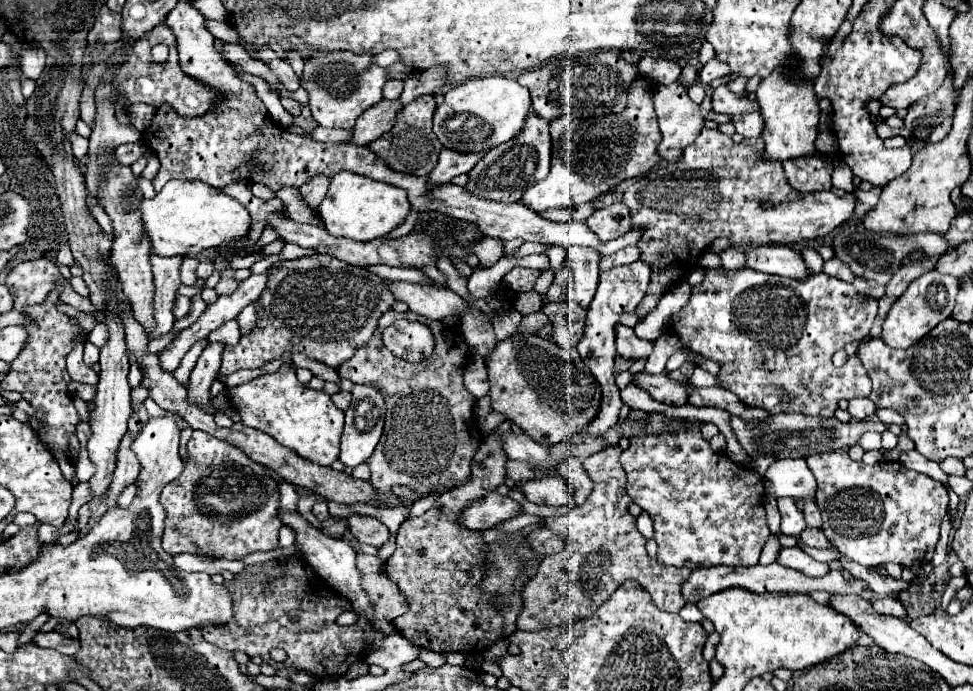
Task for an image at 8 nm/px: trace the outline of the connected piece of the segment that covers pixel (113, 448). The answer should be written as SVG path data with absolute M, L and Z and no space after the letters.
M102 318L102 322L106 322L108 330L110 330L110 338L106 342L106 346L100 352L100 382L98 382L98 390L96 396L92 400L92 412L90 412L90 428L92 428L92 436L88 438L88 456L96 468L94 476L88 480L90 484L90 492L92 498L104 498L110 480L112 480L112 472L116 468L116 456L118 456L118 446L122 436L126 434L126 426L128 426L128 418L132 414L132 402L130 402L130 384L128 384L128 356L126 356L126 346L124 346L124 336L122 336L122 328L118 328L118 324L114 324L114 320L106 320Z

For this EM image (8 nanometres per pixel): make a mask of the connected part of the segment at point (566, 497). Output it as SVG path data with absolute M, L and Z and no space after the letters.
M562 476L558 478L540 478L524 484L524 494L530 502L538 506L568 506L572 502L572 490L568 488Z

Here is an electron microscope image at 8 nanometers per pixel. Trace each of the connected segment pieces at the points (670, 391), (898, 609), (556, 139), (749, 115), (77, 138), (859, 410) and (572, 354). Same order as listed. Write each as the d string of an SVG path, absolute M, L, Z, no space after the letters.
M638 372L632 376L632 380L642 388L646 388L654 400L670 406L684 406L690 394L688 392L690 382L674 382L666 372L654 376Z
M878 598L874 602L874 610L880 612L880 614L886 614L886 616L894 616L894 618L900 618L900 620L906 620L908 614L906 614L906 608L900 604L900 600L896 598Z
M648 80L634 84L634 88L630 88L630 108L626 108L622 116L598 116L598 120L562 116L562 120L550 122L552 172L546 180L524 192L522 204L536 214L550 208L578 208L600 198L622 180L642 176L656 166L656 146L662 136L658 132L654 106L650 104L650 92L652 84Z
M746 112L730 118L736 132L742 134L744 138L758 138L762 132L762 116L760 112Z
M74 134L74 136L70 136L70 142L72 142L74 156L76 156L78 160L84 160L86 154L88 154L88 138L82 138L80 134Z
M868 398L850 400L850 402L848 402L848 412L852 414L852 418L864 420L864 418L868 418L868 416L874 414L874 404L872 404Z
M516 332L506 340L498 340L496 346L484 356L484 360L486 360L488 378L490 378L488 396L492 400L492 410L504 414L510 422L520 426L528 436L532 436L540 444L552 446L566 438L572 438L574 434L580 434L598 412L598 406L600 406L598 382L594 380L594 376L590 376L590 370L586 368L586 364L582 364L576 348L564 350L550 340L544 340L542 336Z

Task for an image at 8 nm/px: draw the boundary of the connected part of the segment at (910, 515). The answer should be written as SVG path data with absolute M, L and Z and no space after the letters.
M848 448L814 454L808 458L808 466L818 482L816 504L822 514L822 532L834 544L838 552L862 566L882 566L896 562L900 566L920 566L932 560L936 542L940 538L940 524L948 510L948 488L924 474L908 470L900 462L880 462L868 466L864 462L854 462L848 456Z

